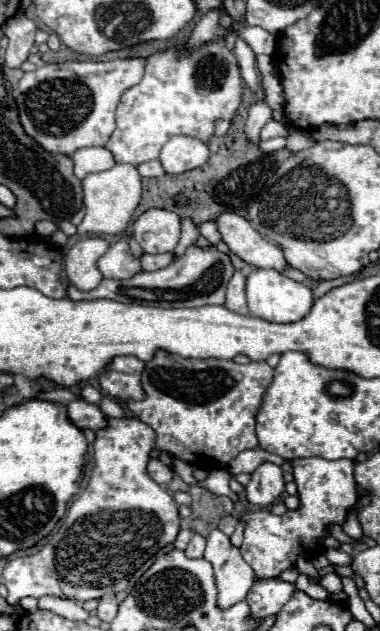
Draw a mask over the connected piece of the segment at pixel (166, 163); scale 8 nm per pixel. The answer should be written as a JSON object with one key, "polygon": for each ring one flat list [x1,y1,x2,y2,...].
{"polygon":[[174,136,160,152,160,162,168,174,180,174,206,164,208,144,192,136]]}

